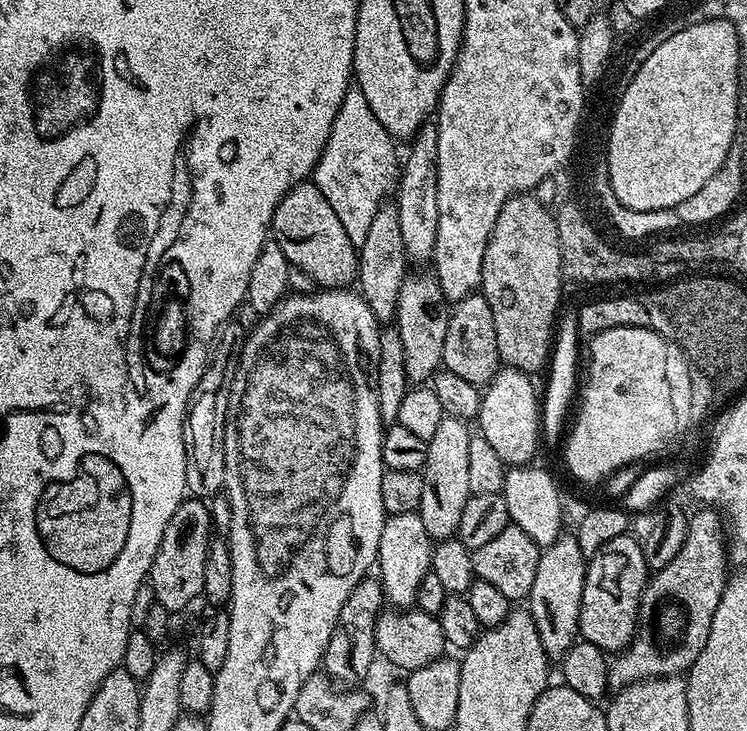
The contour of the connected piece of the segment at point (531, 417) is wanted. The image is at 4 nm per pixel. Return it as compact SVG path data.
M501 367L493 378L492 383L483 389L480 397L480 414L478 417L479 435L494 446L498 458L502 458L505 466L528 466L536 456L536 447L541 447L541 401L538 399L538 390L532 385L533 377L527 372L519 372L517 368Z

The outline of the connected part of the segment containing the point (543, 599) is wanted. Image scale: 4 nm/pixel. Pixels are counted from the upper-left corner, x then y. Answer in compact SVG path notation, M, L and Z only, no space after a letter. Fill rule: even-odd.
M562 534L549 548L543 549L534 574L534 586L526 597L526 611L534 618L534 626L542 638L542 646L549 658L563 657L580 636L582 590L586 586L588 560L575 534Z

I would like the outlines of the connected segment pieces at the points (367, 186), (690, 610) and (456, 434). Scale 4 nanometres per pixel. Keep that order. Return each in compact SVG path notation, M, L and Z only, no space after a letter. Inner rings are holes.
M349 87L346 98L342 98L342 106L338 110L338 118L334 118L334 126L330 126L330 138L326 138L326 146L322 150L320 160L314 169L314 182L318 190L326 197L326 202L334 209L334 214L345 228L350 242L360 245L366 238L366 232L374 222L374 214L384 207L390 193L398 183L398 156L396 160L397 141L374 118L374 110L370 110L370 102L366 102L366 94L358 87Z
M711 506L691 513L686 542L665 568L649 579L640 599L640 618L636 635L623 652L615 653L608 666L608 683L619 690L639 680L656 680L660 676L687 673L702 646L710 638L710 622L730 579L730 557L726 524L721 513Z
M445 416L442 426L438 426L434 438L426 442L424 450L424 467L422 475L422 502L418 509L422 518L422 526L439 542L456 536L462 522L462 510L466 510L466 502L472 495L469 481L468 450L473 433L469 425L452 416Z

